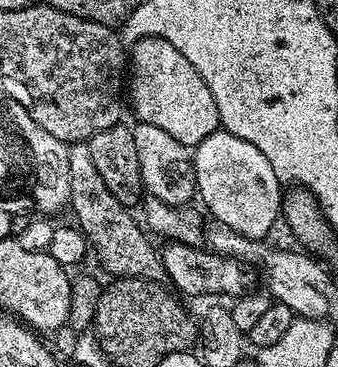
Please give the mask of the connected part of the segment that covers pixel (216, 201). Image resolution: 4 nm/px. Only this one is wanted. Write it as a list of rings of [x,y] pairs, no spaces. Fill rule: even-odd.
[[[221,128],[195,147],[194,161],[198,198],[204,201],[205,208],[222,225],[229,226],[233,235],[264,240],[282,214],[282,183],[270,168],[270,160],[254,144]]]

